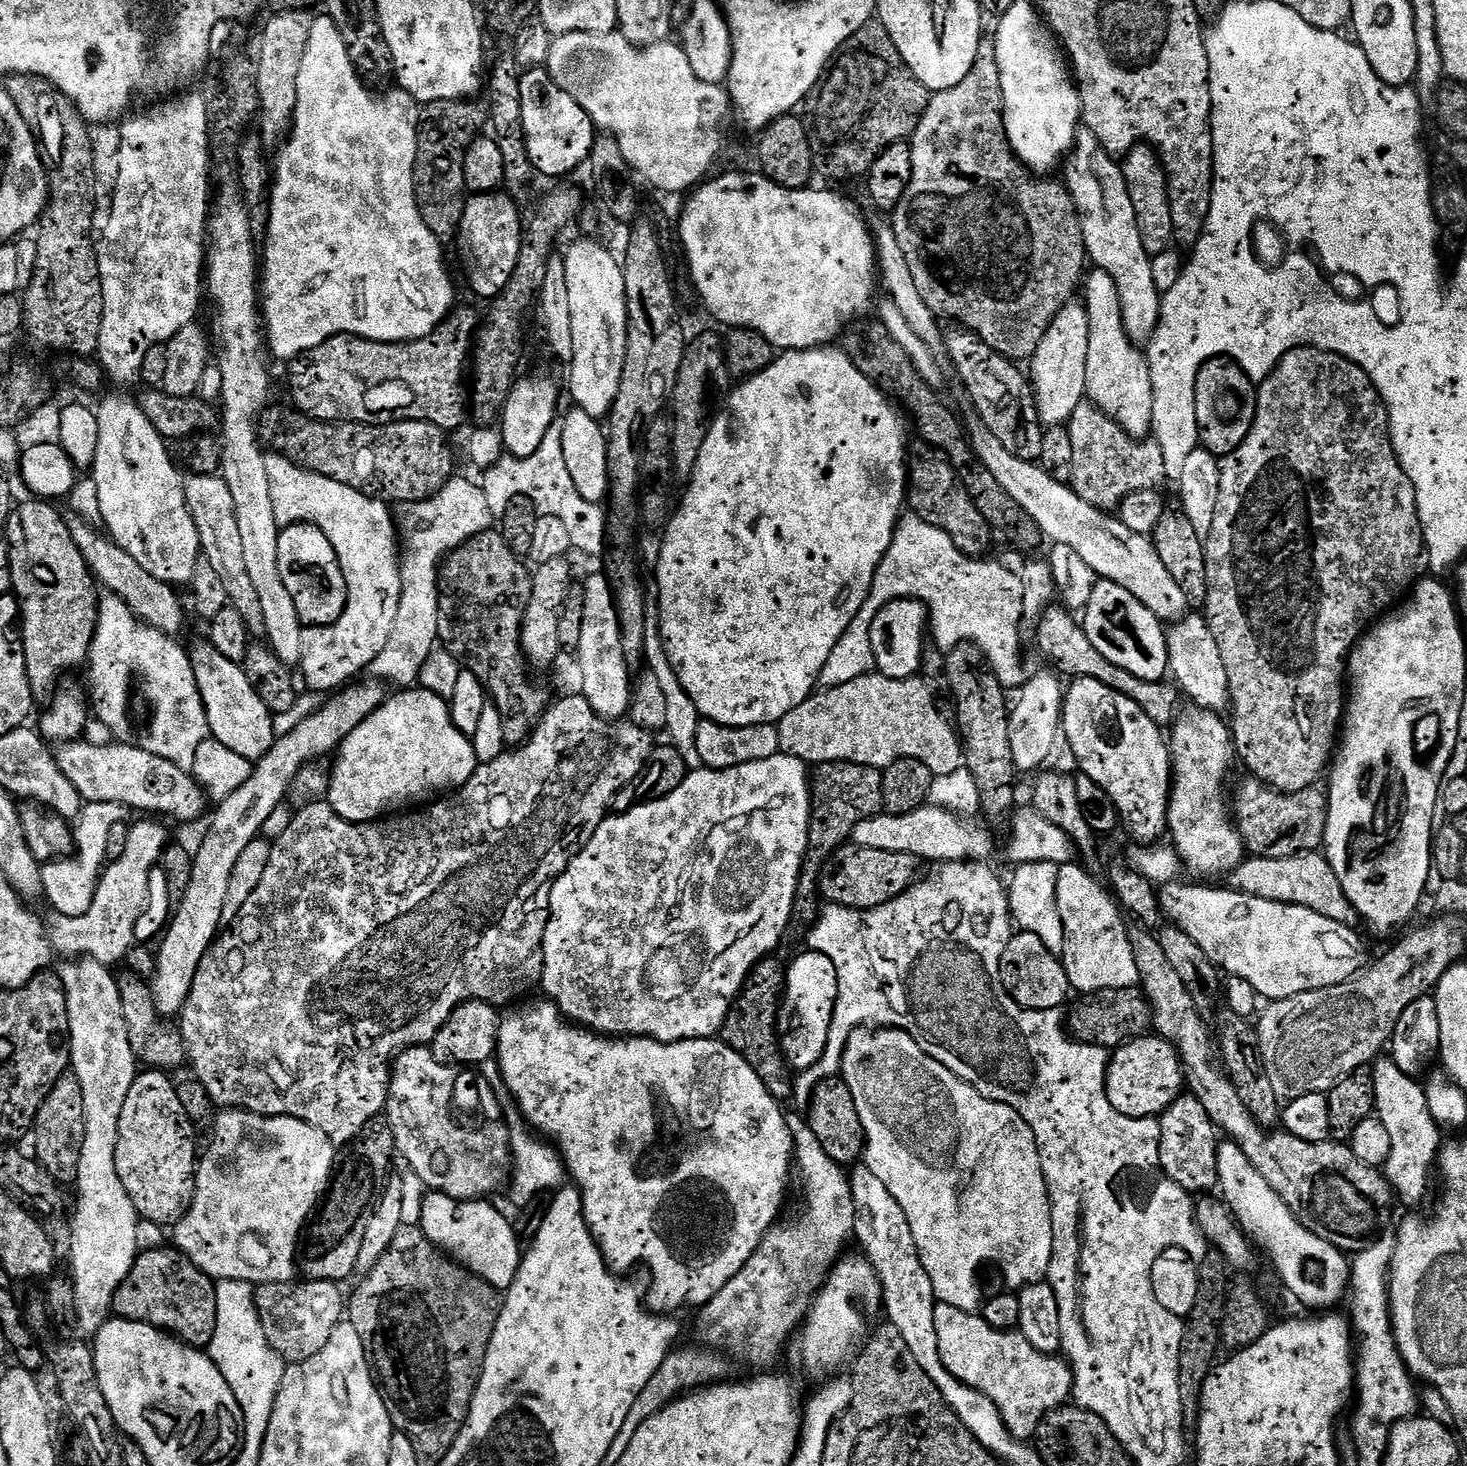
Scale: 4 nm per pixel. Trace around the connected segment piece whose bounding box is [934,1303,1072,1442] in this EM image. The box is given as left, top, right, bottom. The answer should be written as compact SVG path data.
M937 1303L934 1310L934 1326L938 1333L938 1354L942 1358L942 1366L946 1366L946 1370L950 1370L958 1382L981 1392L990 1398L990 1402L994 1402L1002 1422L1015 1440L1031 1441L1045 1414L1069 1403L1072 1394L1072 1365L1059 1355L1034 1350L1034 1346L1026 1342L1019 1330L1003 1332L988 1325L983 1315L963 1312L958 1310L958 1306L941 1303Z

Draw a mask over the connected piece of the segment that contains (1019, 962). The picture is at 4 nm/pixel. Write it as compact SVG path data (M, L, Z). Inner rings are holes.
M1023 930L1013 935L1012 941L1006 946L1006 954L1002 954L1000 981L1009 998L1018 1006L1029 1008L1031 1012L1060 1008L1070 993L1063 959L1057 953L1046 950L1042 938Z

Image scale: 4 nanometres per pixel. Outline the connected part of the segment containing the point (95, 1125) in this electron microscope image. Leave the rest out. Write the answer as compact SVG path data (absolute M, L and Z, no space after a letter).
M72 958L58 968L58 975L62 986L66 990L66 1010L70 1018L70 1048L72 1049L71 1071L74 1073L77 1082L82 1086L82 1094L84 1095L84 1145L82 1146L82 1162L78 1162L78 1179L74 1185L74 1191L80 1197L76 1200L76 1221L72 1224L72 1272L70 1271L70 1279L76 1285L76 1297L78 1298L78 1318L80 1319L79 1327L85 1328L90 1334L96 1334L103 1327L106 1320L113 1315L114 1305L116 1302L116 1291L122 1286L122 1282L130 1274L130 1270L134 1266L138 1255L138 1247L136 1248L136 1239L139 1238L140 1232L136 1229L136 1220L138 1221L138 1213L134 1202L130 1202L130 1194L126 1194L126 1186L122 1186L122 1178L118 1178L118 1166L116 1165L116 1147L118 1146L118 1122L122 1118L122 1106L126 1106L126 1094L130 1094L130 1086L136 1081L138 1075L138 1061L136 1055L132 1052L130 1046L130 1038L128 1037L128 1027L126 1026L126 1018L122 1014L122 998L120 997L120 985L117 977L112 977L113 969L107 964L98 962L91 958Z

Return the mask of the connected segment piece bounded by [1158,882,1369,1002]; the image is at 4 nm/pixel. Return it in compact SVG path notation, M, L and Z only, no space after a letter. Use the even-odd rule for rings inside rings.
M1173 882L1159 889L1163 919L1188 934L1218 969L1250 982L1257 997L1265 996L1265 1001L1355 980L1369 963L1359 934L1352 932L1356 930L1334 922L1334 918L1322 918L1314 910L1270 902L1228 886L1207 888L1204 882L1184 883Z

